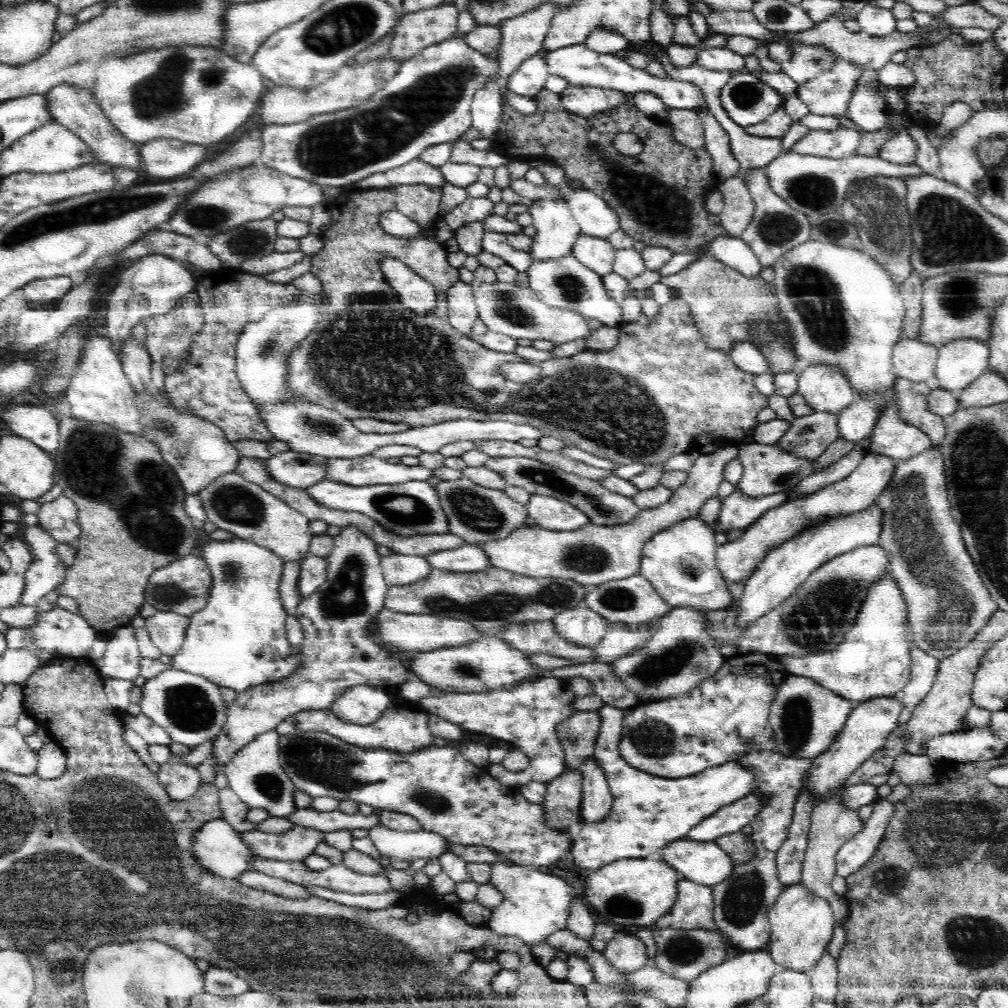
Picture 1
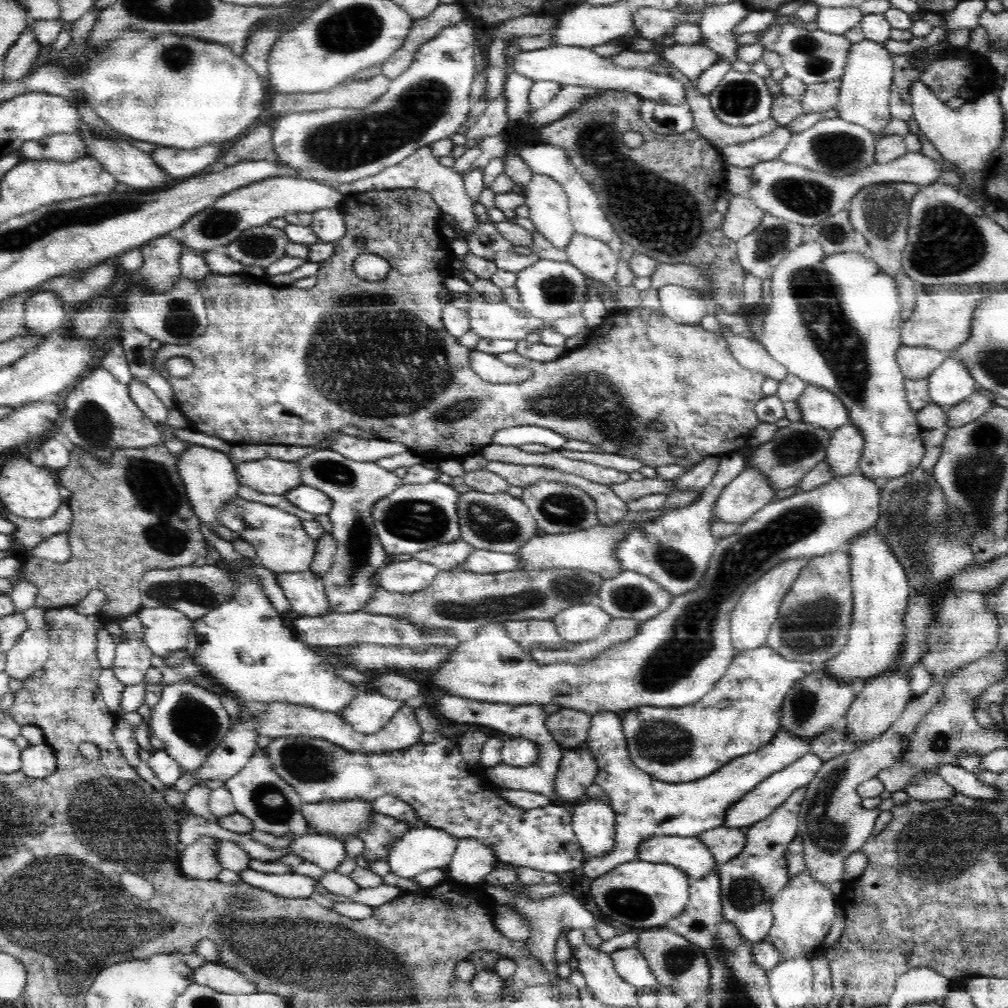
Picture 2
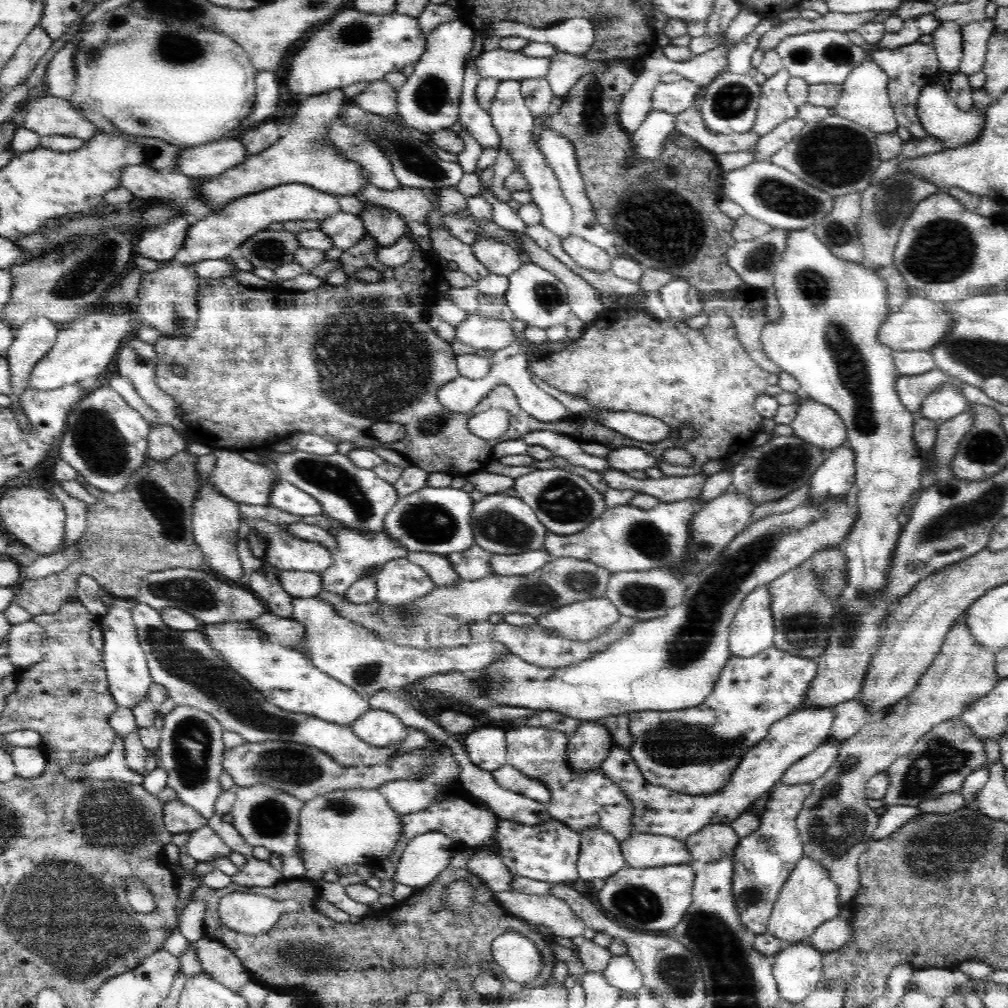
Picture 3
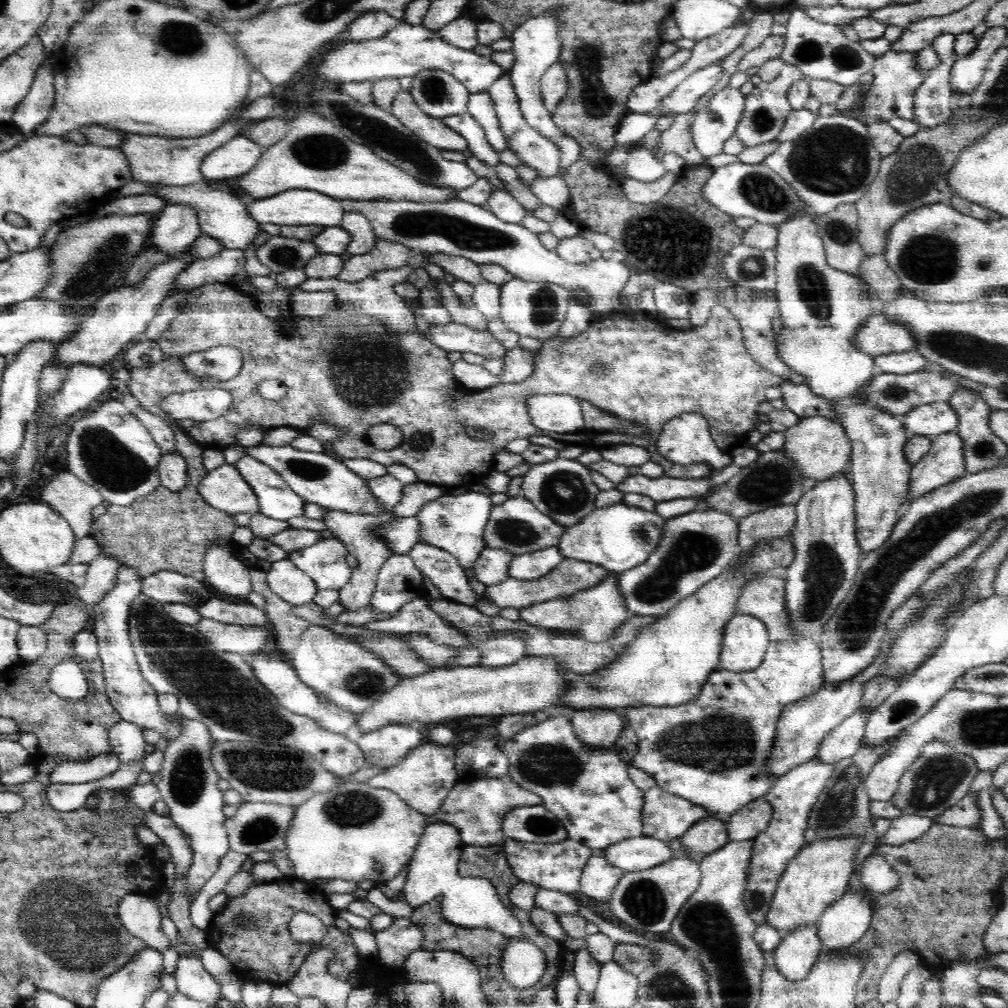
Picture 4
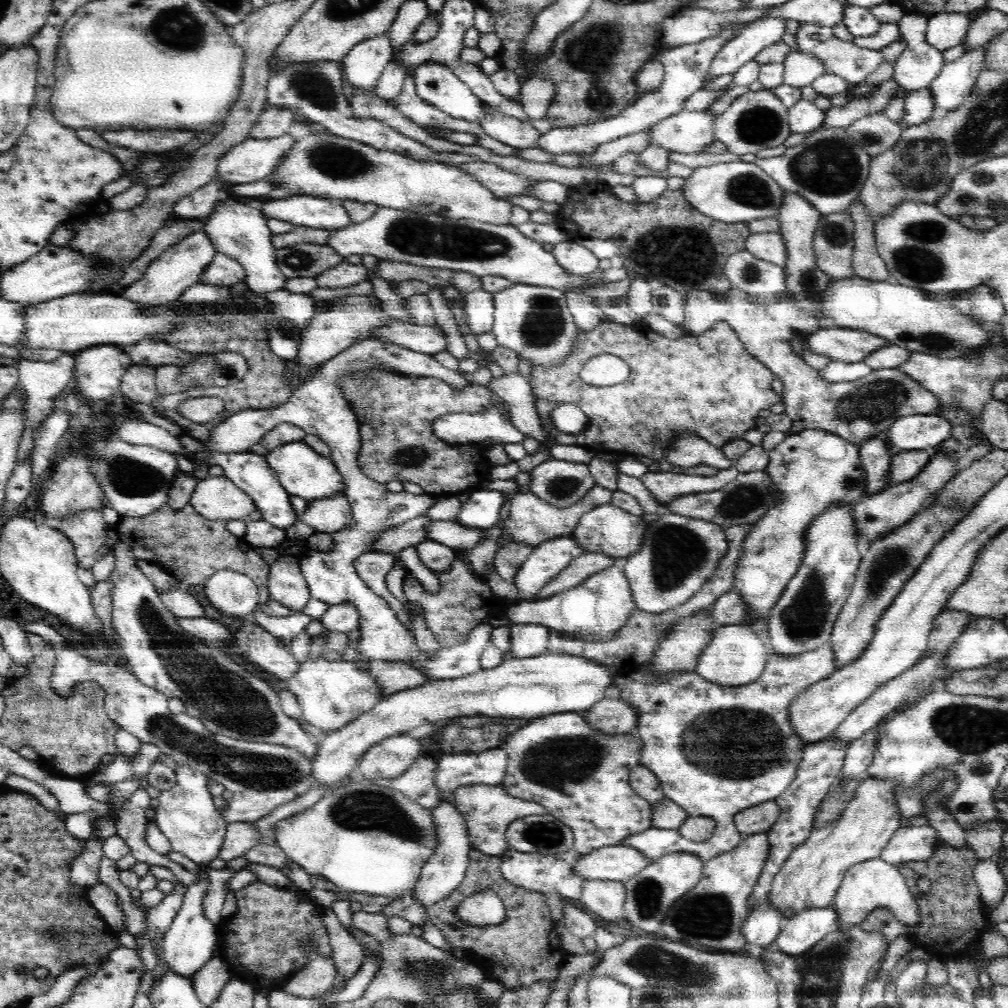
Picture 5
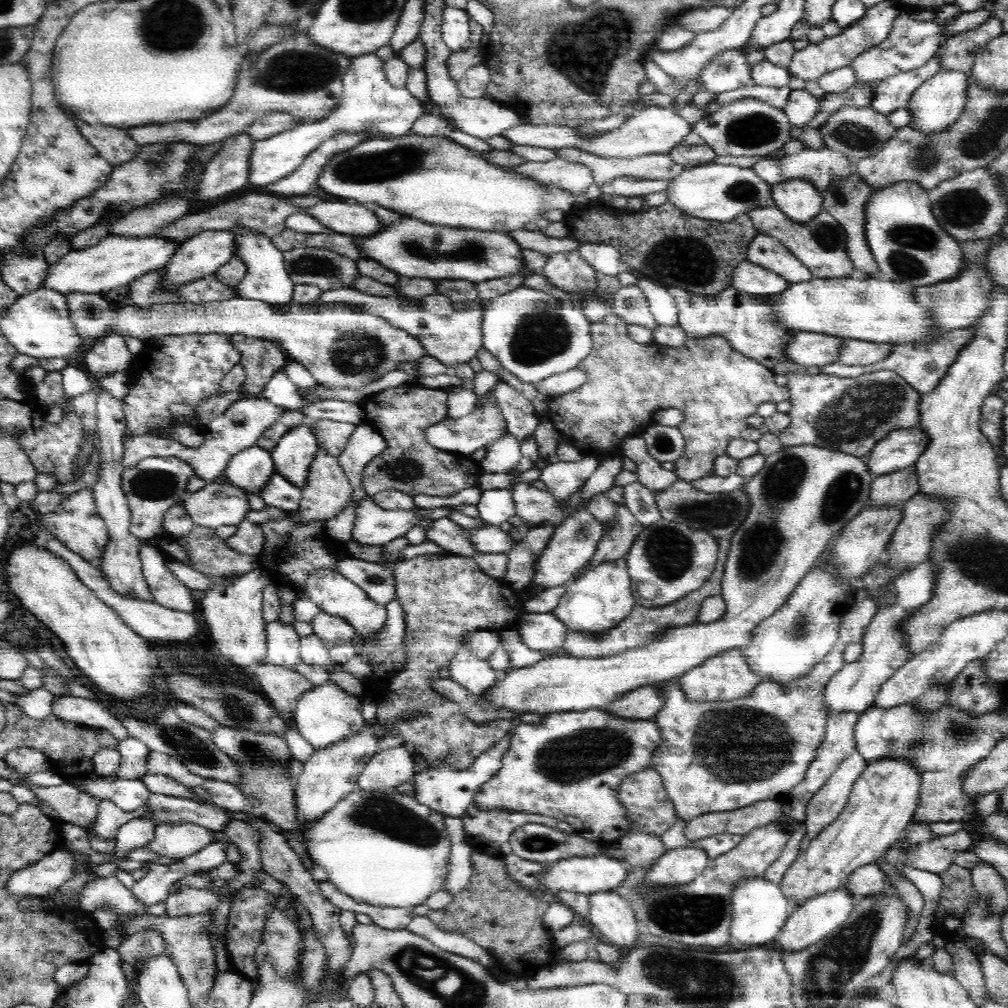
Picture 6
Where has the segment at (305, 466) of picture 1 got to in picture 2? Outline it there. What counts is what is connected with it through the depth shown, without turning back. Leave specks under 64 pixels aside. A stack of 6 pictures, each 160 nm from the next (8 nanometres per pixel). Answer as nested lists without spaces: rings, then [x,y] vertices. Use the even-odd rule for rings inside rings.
[[[266,458],[235,464],[236,480],[260,494],[285,494],[301,484],[297,460]]]

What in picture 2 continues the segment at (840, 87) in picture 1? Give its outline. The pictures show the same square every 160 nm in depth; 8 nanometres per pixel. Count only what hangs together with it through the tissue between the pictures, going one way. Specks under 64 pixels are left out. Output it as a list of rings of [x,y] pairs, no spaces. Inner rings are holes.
[[[840,78],[807,85],[801,100],[805,112],[825,113],[834,109],[839,99],[840,85]]]

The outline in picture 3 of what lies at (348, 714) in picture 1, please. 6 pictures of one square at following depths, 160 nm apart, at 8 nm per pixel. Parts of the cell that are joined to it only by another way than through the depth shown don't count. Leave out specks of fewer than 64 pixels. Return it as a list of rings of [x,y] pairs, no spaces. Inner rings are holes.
[[[372,708],[350,727],[358,738],[372,746],[402,744],[410,732],[410,728],[392,712]]]

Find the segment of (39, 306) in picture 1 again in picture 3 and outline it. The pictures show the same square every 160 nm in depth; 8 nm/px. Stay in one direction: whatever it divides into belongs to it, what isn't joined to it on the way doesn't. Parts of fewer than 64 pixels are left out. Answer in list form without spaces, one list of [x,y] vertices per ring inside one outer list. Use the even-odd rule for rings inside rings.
[[[35,317],[26,320],[15,331],[14,342],[6,352],[13,399],[19,400],[19,392],[29,389],[32,368],[54,346],[59,334],[57,323],[44,317]]]

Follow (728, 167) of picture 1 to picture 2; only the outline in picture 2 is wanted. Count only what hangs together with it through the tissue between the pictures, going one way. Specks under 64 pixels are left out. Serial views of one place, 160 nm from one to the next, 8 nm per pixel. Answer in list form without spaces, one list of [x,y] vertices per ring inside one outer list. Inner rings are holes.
[[[660,40],[657,54],[672,63],[696,86],[697,79],[702,72],[723,59],[723,56],[716,54],[699,42],[689,45]]]

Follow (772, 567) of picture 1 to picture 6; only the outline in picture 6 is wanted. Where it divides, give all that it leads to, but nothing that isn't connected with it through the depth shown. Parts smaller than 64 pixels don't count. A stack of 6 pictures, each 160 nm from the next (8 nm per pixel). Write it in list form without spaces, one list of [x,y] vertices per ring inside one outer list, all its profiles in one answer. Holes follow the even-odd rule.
[[[741,649],[721,653],[707,659],[700,666],[692,668],[682,677],[678,677],[678,685],[685,694],[686,700],[694,703],[719,702],[718,700],[734,700],[748,696],[763,681],[750,671],[746,657]]]

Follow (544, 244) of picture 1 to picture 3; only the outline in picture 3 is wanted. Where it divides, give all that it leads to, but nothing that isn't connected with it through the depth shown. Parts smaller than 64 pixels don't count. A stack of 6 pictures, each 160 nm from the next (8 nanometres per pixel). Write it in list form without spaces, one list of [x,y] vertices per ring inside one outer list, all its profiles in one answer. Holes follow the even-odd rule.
[[[500,81],[488,111],[492,124],[500,135],[499,149],[505,150],[509,154],[510,159],[514,161],[528,181],[530,193],[534,199],[533,203],[542,211],[541,224],[562,240],[568,238],[573,234],[572,208],[560,189],[560,182],[557,180],[554,170],[546,161],[544,154],[540,153],[538,143],[532,139],[535,117],[532,116],[525,103],[519,81]]]

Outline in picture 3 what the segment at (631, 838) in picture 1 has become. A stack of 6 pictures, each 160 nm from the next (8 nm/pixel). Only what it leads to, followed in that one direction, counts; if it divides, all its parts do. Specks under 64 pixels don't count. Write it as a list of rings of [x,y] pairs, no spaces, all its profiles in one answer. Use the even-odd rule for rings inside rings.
[[[832,707],[796,709],[790,716],[777,720],[770,727],[766,738],[744,755],[742,762],[732,772],[730,783],[724,789],[708,796],[684,794],[649,784],[634,762],[630,751],[618,747],[613,739],[610,752],[601,769],[632,801],[632,834],[671,836],[683,840],[705,826],[733,823],[754,800],[758,800],[758,796],[778,785],[782,774],[792,764],[796,764],[798,760],[816,750],[816,747],[827,739],[828,734],[832,732],[834,719]]]

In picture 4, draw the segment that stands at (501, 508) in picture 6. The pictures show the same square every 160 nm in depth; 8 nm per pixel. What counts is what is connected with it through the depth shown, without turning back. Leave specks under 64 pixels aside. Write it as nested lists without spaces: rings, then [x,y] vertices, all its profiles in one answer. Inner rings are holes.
[[[466,489],[463,494],[453,496],[445,491],[441,497],[425,504],[421,511],[414,517],[420,521],[420,541],[434,545],[454,555],[461,567],[469,573],[469,583],[472,590],[483,596],[486,585],[474,577],[474,564],[485,549],[483,534],[486,523],[490,518],[493,504],[490,495],[483,494],[477,490]]]

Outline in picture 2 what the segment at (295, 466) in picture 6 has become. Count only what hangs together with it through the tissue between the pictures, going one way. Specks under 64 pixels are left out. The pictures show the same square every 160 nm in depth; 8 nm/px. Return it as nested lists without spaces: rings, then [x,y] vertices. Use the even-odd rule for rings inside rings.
[[[314,449],[295,463],[300,471],[301,484],[321,490],[333,502],[328,516],[333,524],[331,535],[336,539],[337,551],[330,570],[322,578],[330,601],[328,609],[330,613],[361,611],[378,589],[373,584],[375,572],[382,569],[382,565],[386,566],[387,554],[377,535],[372,510],[378,500],[402,485],[402,479],[394,471],[382,468],[375,462],[358,462],[334,450]]]

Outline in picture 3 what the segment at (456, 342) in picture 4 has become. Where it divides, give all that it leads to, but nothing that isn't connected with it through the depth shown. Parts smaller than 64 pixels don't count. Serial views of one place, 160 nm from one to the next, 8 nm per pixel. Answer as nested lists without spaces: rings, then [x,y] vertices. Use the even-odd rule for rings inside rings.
[[[479,314],[470,315],[469,318],[455,326],[456,342],[462,342],[475,349],[498,350],[514,343],[515,332],[510,323],[494,318],[485,318]]]

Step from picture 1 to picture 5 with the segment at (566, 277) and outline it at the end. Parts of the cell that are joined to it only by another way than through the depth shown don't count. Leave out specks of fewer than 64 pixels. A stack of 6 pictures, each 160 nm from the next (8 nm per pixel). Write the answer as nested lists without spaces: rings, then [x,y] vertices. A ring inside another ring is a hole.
[[[513,283],[510,288],[496,292],[494,299],[494,322],[491,333],[498,346],[514,350],[517,358],[528,360],[533,368],[550,368],[560,364],[576,344],[582,331],[576,328],[569,312],[566,296],[557,288],[526,283]]]

